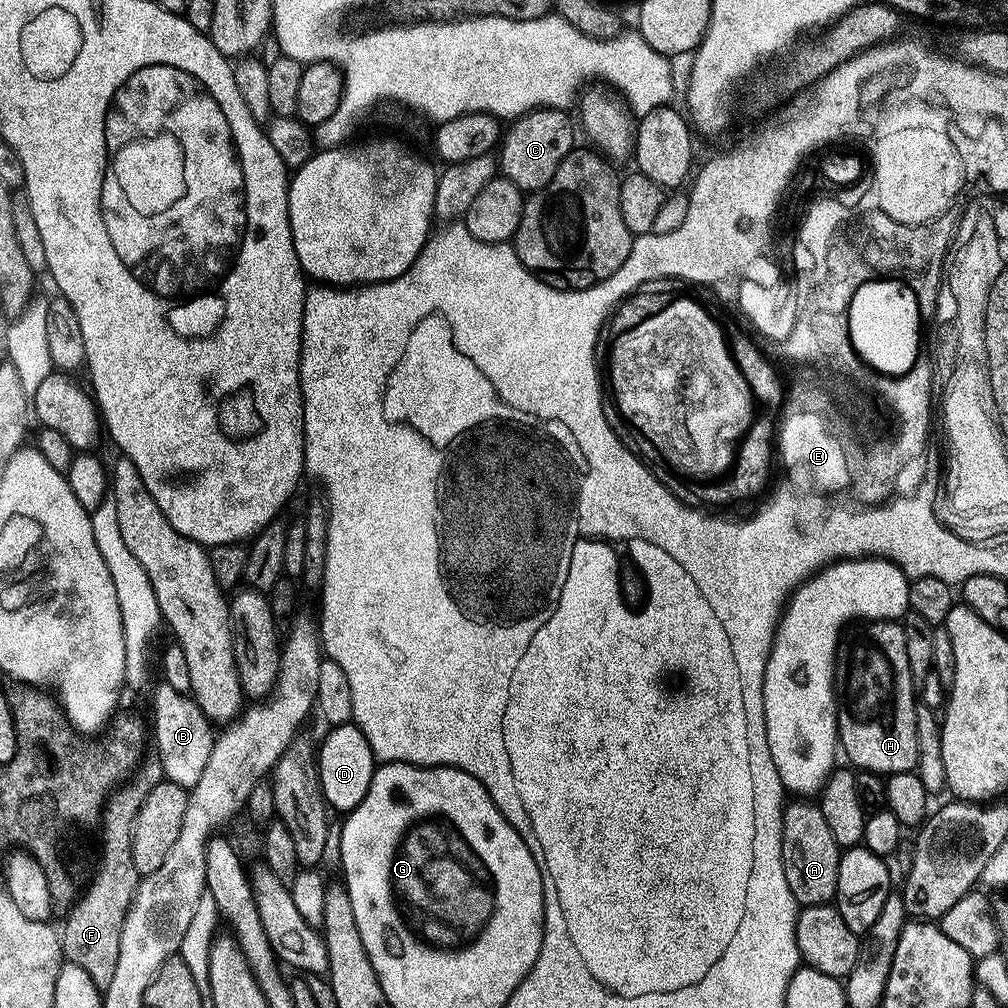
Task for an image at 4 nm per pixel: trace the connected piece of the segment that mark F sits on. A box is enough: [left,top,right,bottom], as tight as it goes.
[62,754,164,990]

